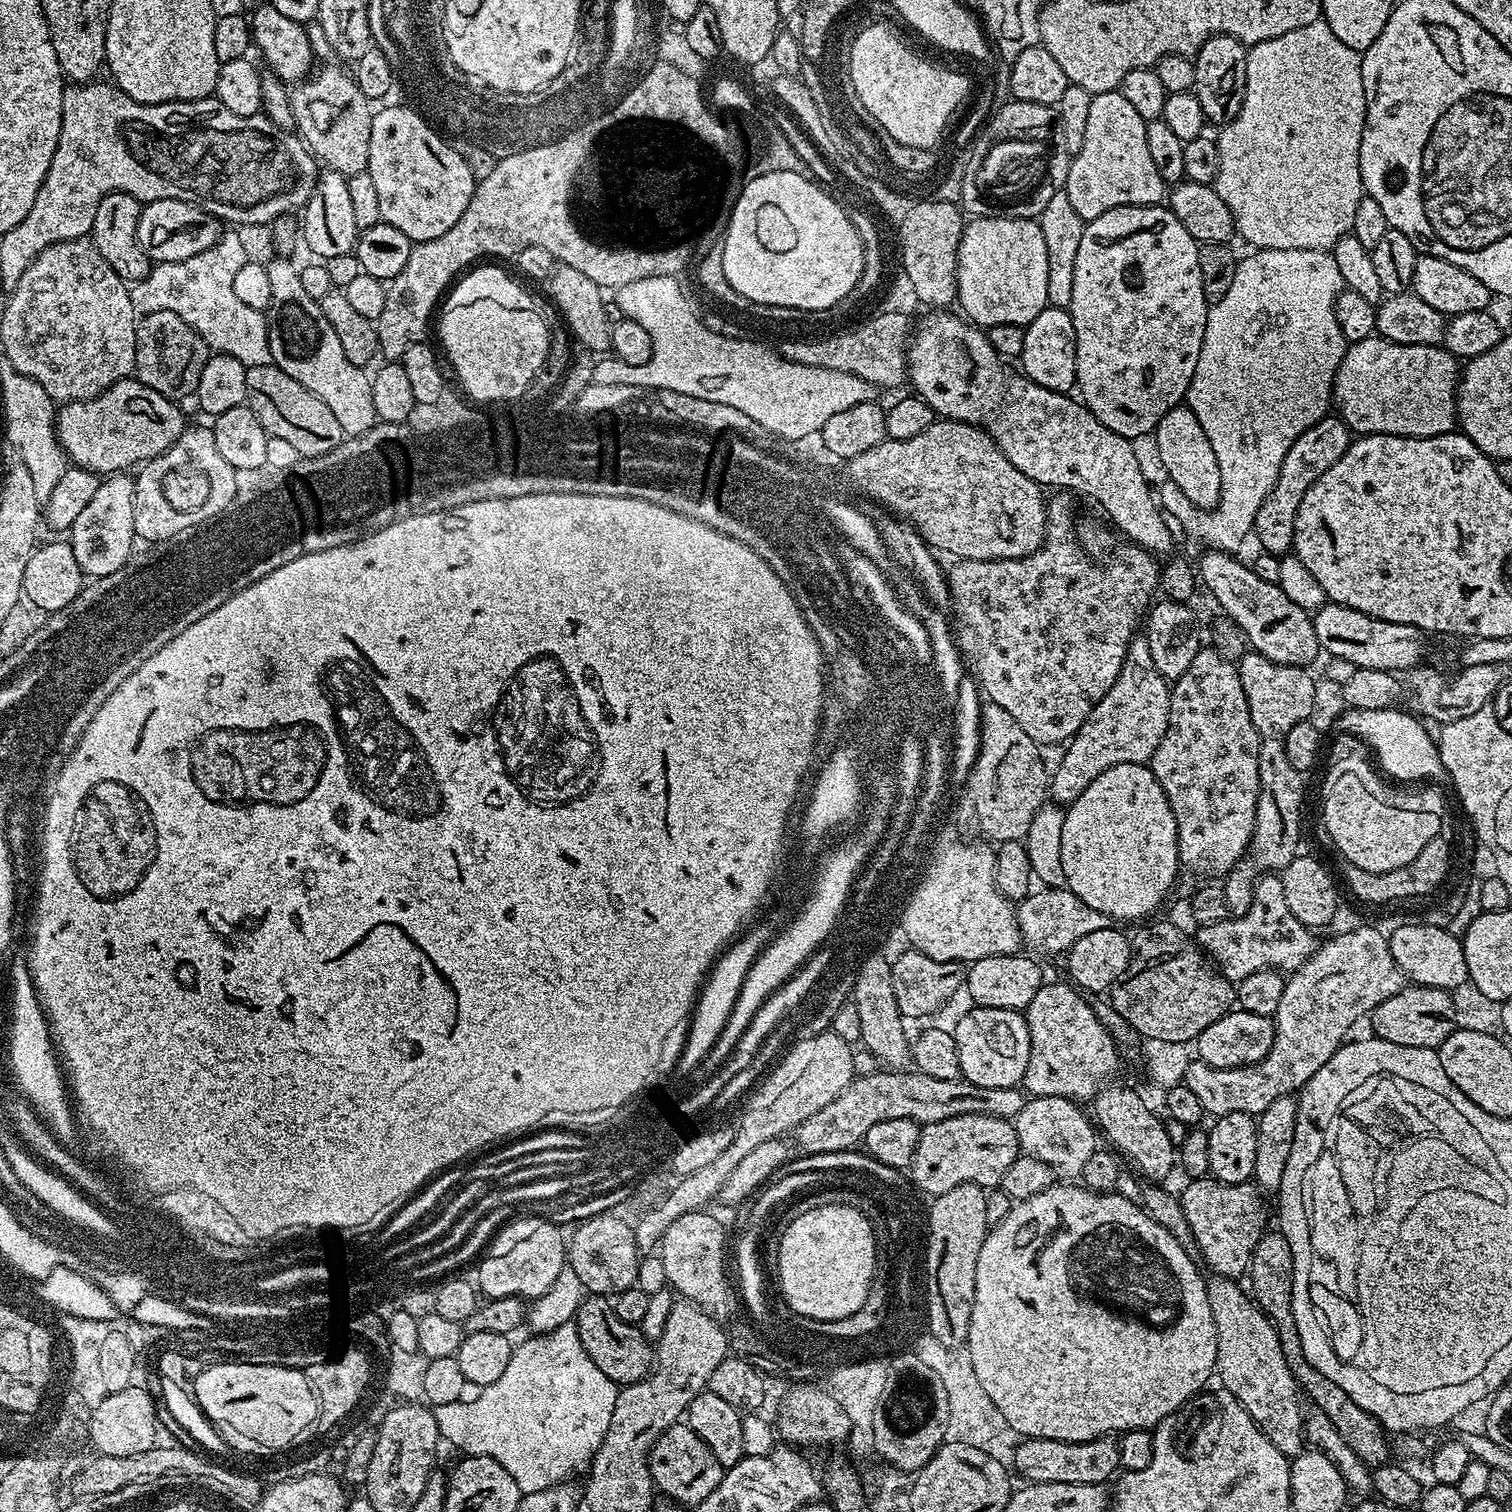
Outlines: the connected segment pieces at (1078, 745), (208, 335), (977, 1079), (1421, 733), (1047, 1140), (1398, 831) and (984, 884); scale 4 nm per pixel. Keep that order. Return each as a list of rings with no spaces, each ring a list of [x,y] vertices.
[[[1143,638],[1133,639],[1114,686],[1106,690],[1083,726],[1067,741],[1060,765],[1051,769],[1051,799],[1061,806],[1070,805],[1083,794],[1086,786],[1090,786],[1090,782],[1094,782],[1094,778],[1098,778],[1098,774],[1123,764],[1147,765],[1168,729],[1171,701],[1169,681],[1154,670],[1150,646]]]
[[[228,231],[221,235],[214,246],[210,246],[210,250],[202,250],[202,254],[194,254],[192,258],[186,258],[185,261],[153,263],[149,267],[148,275],[131,285],[132,301],[137,313],[140,314],[173,311],[201,336],[213,353],[238,358],[238,362],[242,362],[245,368],[270,364],[272,355],[268,341],[268,317],[264,312],[246,306],[246,302],[241,302],[238,293],[234,290],[234,274],[238,274],[238,270],[242,270],[242,266],[249,263],[250,256],[244,249],[243,238],[236,233],[239,231]]]
[[[969,1009],[954,1027],[961,1077],[978,1089],[1017,1087],[1027,1074],[1030,1060],[1030,1030],[1025,1017],[1014,1010]]]
[[[1387,708],[1386,710],[1358,710],[1347,709],[1339,718],[1338,726],[1362,740],[1374,754],[1376,752],[1377,763],[1381,771],[1395,781],[1412,782],[1426,778],[1443,779],[1447,772],[1442,766],[1439,745],[1437,741],[1428,734],[1426,727],[1413,713],[1402,712],[1400,708]]]
[[[1036,1097],[1025,1099],[1022,1110],[1014,1117],[1016,1133],[1023,1155],[1033,1156],[1050,1166],[1053,1173],[1064,1178],[1076,1178],[1083,1173],[1090,1154],[1098,1150],[1098,1132],[1093,1121],[1077,1101],[1066,1097]]]
[[[1325,775],[1322,782],[1324,783],[1323,831],[1334,840],[1334,849],[1345,856],[1344,860],[1362,870],[1371,872],[1398,870],[1402,866],[1414,862],[1414,858],[1418,858],[1418,854],[1422,854],[1422,849],[1425,848],[1426,842],[1430,842],[1430,838],[1441,835],[1442,825],[1433,816],[1395,812],[1393,808],[1384,808],[1384,804],[1376,804],[1376,800],[1372,800],[1372,796],[1368,796],[1368,792],[1364,792],[1364,788],[1360,788],[1360,780],[1356,780],[1356,776]]]
[[[964,846],[944,854],[924,881],[924,887],[912,889],[910,904],[902,908],[899,927],[908,944],[932,961],[969,964],[986,957],[1017,955],[1024,946],[1013,901],[1007,900],[996,885],[996,854],[991,847],[975,852]]]

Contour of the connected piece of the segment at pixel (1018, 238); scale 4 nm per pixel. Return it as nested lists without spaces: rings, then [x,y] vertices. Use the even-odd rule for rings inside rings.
[[[977,216],[969,219],[964,226],[964,237],[958,246],[958,266],[956,267],[956,300],[960,304],[959,311],[971,323],[987,330],[998,326],[999,324],[1019,324],[1026,326],[1034,318],[1038,318],[1038,314],[1042,314],[1042,310],[1049,307],[1046,298],[1046,241],[1042,239],[1042,230],[1039,223],[1035,219],[1023,220],[1022,218],[990,218],[989,216]]]

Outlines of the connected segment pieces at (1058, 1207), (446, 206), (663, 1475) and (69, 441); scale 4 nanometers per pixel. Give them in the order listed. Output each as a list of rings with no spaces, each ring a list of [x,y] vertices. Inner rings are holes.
[[[1053,1182],[1040,1193],[1015,1201],[1010,1214],[1006,1214],[1002,1222],[989,1227],[982,1250],[978,1250],[974,1310],[970,1314],[966,1341],[967,1363],[972,1364],[973,1372],[986,1394],[1022,1438],[1086,1442],[1099,1436],[1123,1434],[1135,1428],[1152,1430],[1162,1421],[1175,1417],[1187,1405],[1184,1403],[1192,1395],[1193,1399],[1207,1385],[1204,1383],[1208,1379],[1213,1379],[1216,1371],[1214,1314],[1210,1314],[1208,1286],[1205,1277],[1200,1277],[1196,1269],[1197,1261],[1182,1250],[1178,1238],[1174,1238],[1166,1226],[1158,1226],[1158,1222],[1154,1222],[1154,1218],[1150,1218],[1150,1214],[1135,1199],[1127,1200],[1120,1195],[1119,1191],[1092,1192],[1076,1182]]]
[[[396,104],[393,108],[384,108],[375,113],[372,118],[372,125],[370,126],[370,162],[368,163],[368,170],[367,172],[370,174],[370,178],[374,178],[374,186],[378,193],[378,210],[380,211],[380,219],[385,224],[389,224],[390,226],[394,226],[398,230],[402,230],[402,234],[406,234],[406,238],[410,238],[413,242],[421,244],[422,242],[426,242],[430,238],[438,238],[438,234],[446,234],[446,230],[450,230],[450,226],[454,226],[454,222],[458,222],[458,218],[462,218],[462,214],[466,210],[466,206],[470,206],[470,198],[474,194],[474,190],[476,189],[478,183],[478,177],[472,173],[472,167],[464,161],[462,158],[462,154],[458,154],[455,152],[452,147],[448,144],[448,141],[444,139],[443,136],[440,135],[439,132],[436,131],[435,128],[432,127],[431,124],[428,123],[427,120],[424,119],[423,116],[420,115],[419,111],[415,107],[407,106],[408,108],[403,108],[402,105]]]
[[[686,1422],[674,1423],[657,1438],[650,1451],[649,1467],[657,1491],[666,1494],[665,1497],[673,1503],[688,1504],[690,1508],[696,1507],[714,1492],[726,1471]]]
[[[138,379],[119,380],[94,398],[65,403],[54,416],[56,439],[75,467],[120,474],[161,456],[184,433],[186,421],[180,407]]]

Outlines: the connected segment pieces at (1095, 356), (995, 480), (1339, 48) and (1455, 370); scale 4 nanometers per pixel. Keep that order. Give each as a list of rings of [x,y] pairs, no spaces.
[[[1122,206],[1114,210],[1106,210],[1098,218],[1087,221],[1082,234],[1082,243],[1078,246],[1078,259],[1074,261],[1074,298],[1070,298],[1068,313],[1074,322],[1074,338],[1076,339],[1076,388],[1079,399],[1084,407],[1089,408],[1114,434],[1137,438],[1136,436],[1151,437],[1156,431],[1158,422],[1171,408],[1181,407],[1188,395],[1188,387],[1194,378],[1194,366],[1198,366],[1198,354],[1202,354],[1202,338],[1206,334],[1206,318],[1210,307],[1202,290],[1202,269],[1198,266],[1198,250],[1200,244],[1178,222],[1172,209],[1167,206]]]
[[[937,419],[922,434],[914,434],[914,438],[905,440],[890,440],[885,438],[878,442],[878,446],[870,446],[863,454],[858,454],[846,462],[848,468],[848,480],[864,496],[869,496],[872,500],[877,500],[880,504],[885,504],[889,513],[895,514],[901,520],[907,520],[915,528],[916,533],[922,537],[925,544],[937,553],[949,552],[956,560],[1021,560],[1024,556],[1034,554],[1044,545],[1044,536],[1048,533],[1048,505],[1046,503],[1045,489],[1041,485],[1035,484],[1018,466],[1010,463],[1010,458],[996,445],[990,438],[990,434],[982,428],[975,428],[972,424],[958,422],[957,420]]]
[[[1323,19],[1316,20],[1310,26],[1302,26],[1302,30],[1290,30],[1290,34],[1282,34],[1282,38],[1270,38],[1266,42],[1258,42],[1247,49],[1246,62],[1246,94],[1242,102],[1242,110],[1230,123],[1219,129],[1220,136],[1215,137],[1218,154],[1218,178],[1215,182],[1216,193],[1230,206],[1230,214],[1236,223],[1236,232],[1253,249],[1259,250],[1331,250],[1338,238],[1349,235],[1354,226],[1354,214],[1358,211],[1358,202],[1364,197],[1364,183],[1360,173],[1358,154],[1362,146],[1362,130],[1366,118],[1366,98],[1364,97],[1364,79],[1360,69],[1361,53],[1350,50],[1338,38],[1334,38],[1334,30],[1325,24]]]
[[[1379,334],[1349,343],[1332,383],[1332,404],[1341,420],[1360,436],[1437,436],[1457,427],[1456,389],[1462,375],[1462,364],[1438,344],[1402,346]]]

